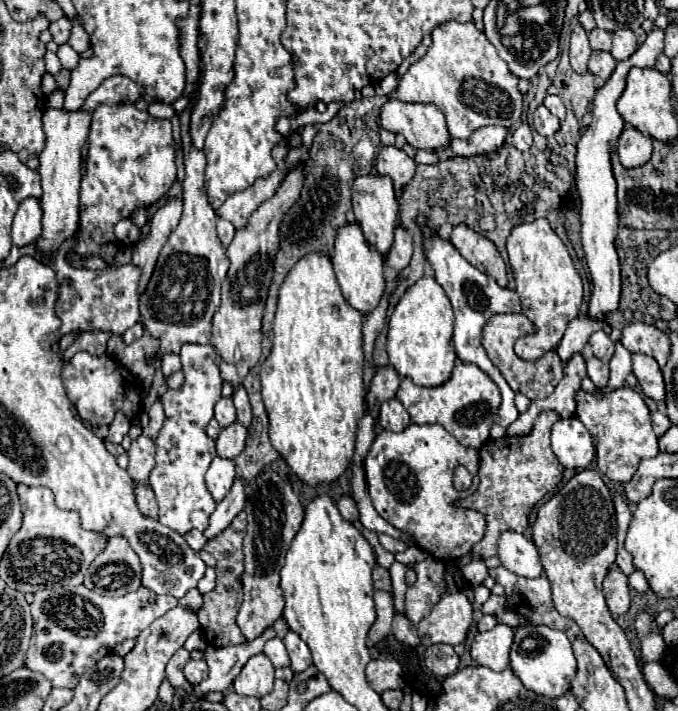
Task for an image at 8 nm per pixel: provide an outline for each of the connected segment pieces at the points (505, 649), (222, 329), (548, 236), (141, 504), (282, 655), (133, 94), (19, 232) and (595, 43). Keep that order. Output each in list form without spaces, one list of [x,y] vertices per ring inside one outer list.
[[[498,624],[490,632],[476,634],[470,646],[472,660],[476,660],[482,666],[488,666],[490,670],[504,670],[510,666],[510,646],[514,640],[514,630],[506,624]]]
[[[298,162],[290,168],[286,180],[276,190],[276,194],[266,200],[250,218],[248,224],[236,230],[232,244],[228,246],[230,268],[222,282],[222,302],[212,318],[212,338],[210,344],[218,350],[218,366],[222,378],[234,388],[244,380],[248,370],[260,360],[262,348],[262,314],[268,296],[268,288],[274,272],[274,258],[280,248],[280,220],[292,208],[292,204],[300,198],[304,186],[304,162]]]
[[[534,220],[514,226],[508,236],[508,258],[516,280],[516,292],[522,302],[522,314],[530,318],[538,332],[534,336],[520,336],[514,352],[522,360],[538,360],[544,352],[556,348],[582,306],[582,280],[570,260],[562,240],[554,234],[546,220]]]
[[[138,484],[136,486],[136,502],[138,502],[138,508],[144,516],[150,516],[150,518],[158,516],[156,496],[154,496],[154,492],[148,484]]]
[[[280,638],[268,640],[268,644],[264,646],[264,654],[270,658],[270,662],[274,664],[274,668],[282,668],[282,666],[288,666],[290,664],[286,646],[284,646],[284,642]]]
[[[110,76],[100,84],[96,92],[92,92],[82,104],[84,110],[96,110],[100,104],[134,104],[144,94],[140,84],[128,80],[126,76]]]
[[[30,196],[26,200],[20,202],[18,212],[14,216],[12,222],[12,242],[14,246],[26,246],[32,244],[42,230],[42,210],[40,210],[40,202],[38,198]]]
[[[594,28],[588,34],[588,38],[590,38],[590,48],[592,50],[606,50],[606,52],[610,52],[610,48],[612,48],[612,34],[610,32]]]

